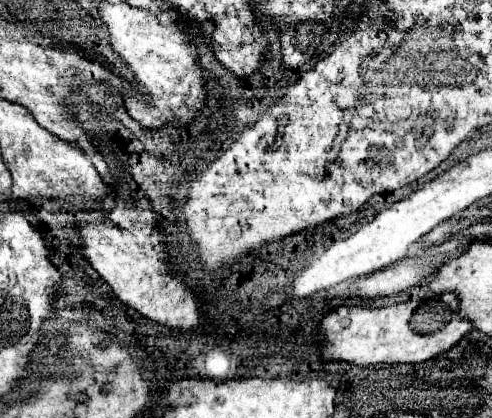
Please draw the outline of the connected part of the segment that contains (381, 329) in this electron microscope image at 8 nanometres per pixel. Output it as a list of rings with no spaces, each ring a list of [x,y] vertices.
[[[455,292],[433,294],[425,300],[409,300],[387,308],[339,306],[329,316],[325,316],[319,326],[325,342],[321,354],[325,360],[345,360],[357,366],[379,362],[417,364],[433,360],[457,346],[459,340],[473,328],[467,318],[457,316],[457,310],[459,298]]]

